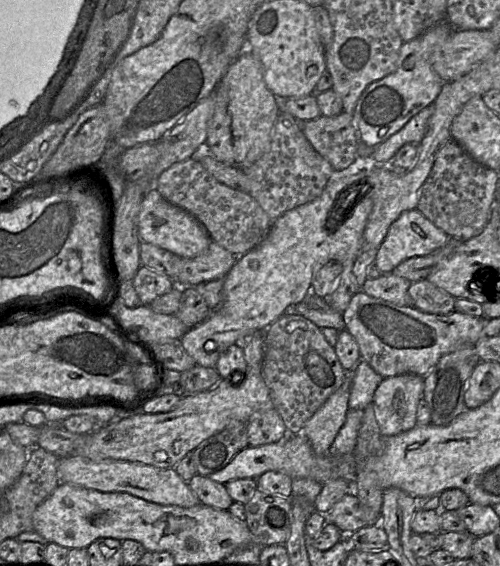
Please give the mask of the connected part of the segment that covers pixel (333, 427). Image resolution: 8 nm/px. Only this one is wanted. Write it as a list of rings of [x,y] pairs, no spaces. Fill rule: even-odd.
[[[355,369],[346,371],[343,384],[308,419],[302,433],[318,456],[329,455],[329,449],[346,421]]]

